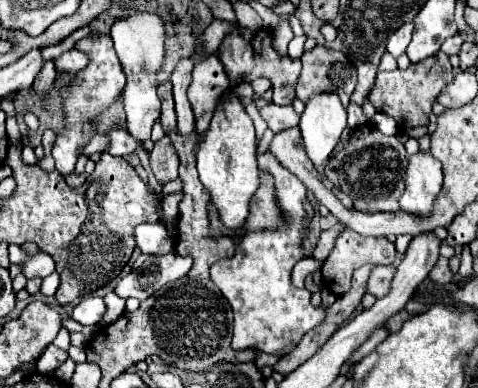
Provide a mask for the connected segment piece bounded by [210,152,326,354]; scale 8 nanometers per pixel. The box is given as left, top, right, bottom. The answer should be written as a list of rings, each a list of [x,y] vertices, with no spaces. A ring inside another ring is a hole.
[[[270,153],[258,154],[258,168],[262,170],[270,170],[274,174],[276,180],[276,196],[278,196],[278,204],[286,216],[286,224],[276,230],[276,232],[250,232],[246,234],[240,244],[236,246],[236,254],[228,260],[218,260],[212,268],[210,268],[210,278],[212,282],[220,288],[220,292],[224,294],[224,298],[230,302],[232,312],[234,312],[234,340],[232,346],[236,350],[246,350],[246,348],[258,348],[266,354],[288,354],[292,352],[292,348],[296,348],[296,344],[302,340],[302,336],[312,330],[316,324],[320,324],[324,320],[324,306],[322,308],[314,308],[310,304],[310,292],[306,288],[296,288],[290,280],[290,272],[294,268],[294,264],[302,258],[302,242],[308,236],[308,230],[304,230],[304,208],[302,208],[302,200],[306,198],[306,186],[300,182],[297,176],[292,172],[288,172],[277,159]]]

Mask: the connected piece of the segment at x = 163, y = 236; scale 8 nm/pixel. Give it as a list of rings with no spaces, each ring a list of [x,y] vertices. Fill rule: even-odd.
[[[160,222],[136,226],[136,242],[144,254],[168,254],[174,248],[168,230]]]

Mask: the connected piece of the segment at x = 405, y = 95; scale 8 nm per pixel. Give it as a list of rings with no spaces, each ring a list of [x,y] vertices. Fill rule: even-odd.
[[[436,52],[434,56],[430,56],[422,62],[410,64],[406,70],[380,72],[376,76],[376,84],[370,92],[370,100],[378,112],[392,116],[402,130],[414,128],[414,126],[428,126],[428,116],[432,112],[432,104],[436,102],[442,88],[452,82],[452,78],[454,78],[454,72],[452,72],[448,54]]]

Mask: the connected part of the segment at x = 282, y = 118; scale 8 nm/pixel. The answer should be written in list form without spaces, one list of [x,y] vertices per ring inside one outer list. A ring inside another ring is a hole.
[[[268,104],[260,110],[260,116],[266,120],[268,128],[274,132],[282,132],[286,128],[298,126],[300,116],[296,114],[296,110],[292,106],[276,106],[276,104]]]

